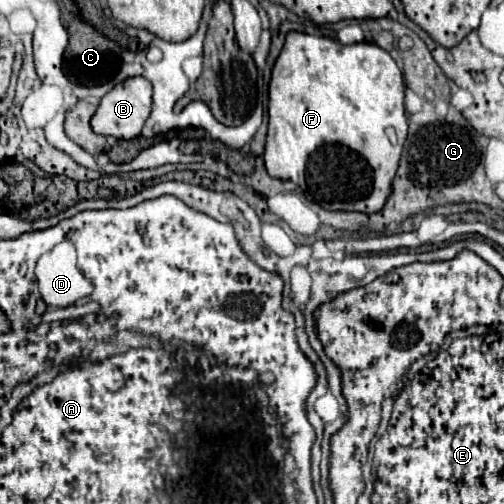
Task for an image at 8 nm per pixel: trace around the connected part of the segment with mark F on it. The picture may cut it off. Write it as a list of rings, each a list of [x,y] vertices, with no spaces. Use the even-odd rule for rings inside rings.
[[[288,32],[286,36],[286,44],[280,52],[280,56],[274,62],[272,68],[272,78],[270,78],[270,88],[268,88],[268,116],[270,116],[270,124],[268,124],[268,138],[266,138],[266,152],[264,152],[264,164],[266,170],[272,178],[278,180],[292,180],[296,182],[302,192],[306,194],[308,200],[318,202],[322,208],[326,210],[350,210],[350,212],[364,212],[364,214],[372,214],[382,210],[386,198],[392,192],[392,178],[398,170],[398,160],[400,160],[400,152],[408,134],[408,120],[406,120],[406,112],[404,112],[404,78],[402,78],[402,70],[398,68],[396,60],[382,50],[376,44],[368,44],[368,42],[360,42],[360,44],[338,44],[334,38],[324,38],[324,36],[310,36],[310,34],[302,34],[302,32]],[[386,126],[394,126],[396,134],[398,134],[398,142],[392,144],[386,136]]]

